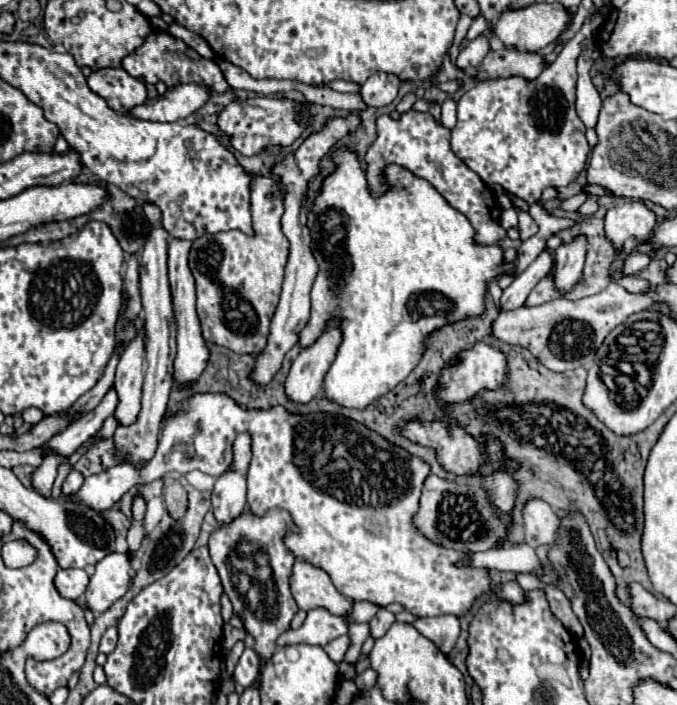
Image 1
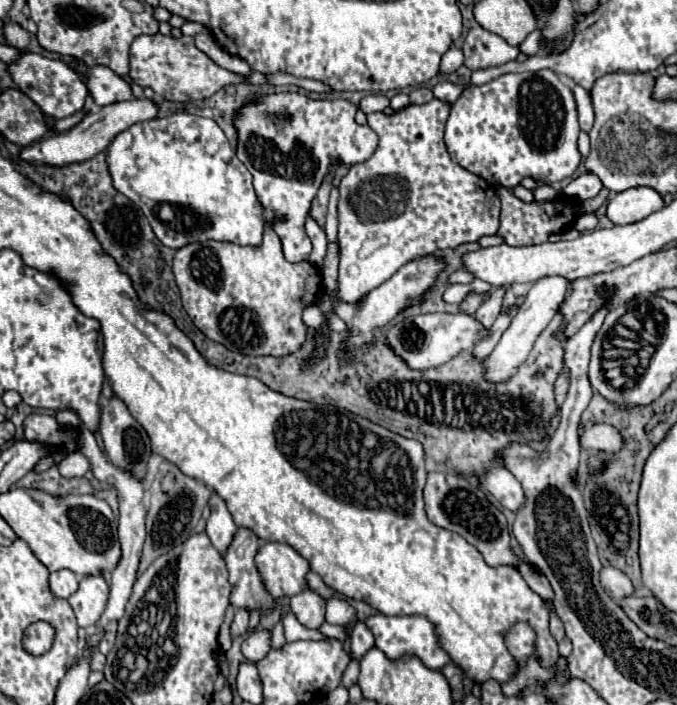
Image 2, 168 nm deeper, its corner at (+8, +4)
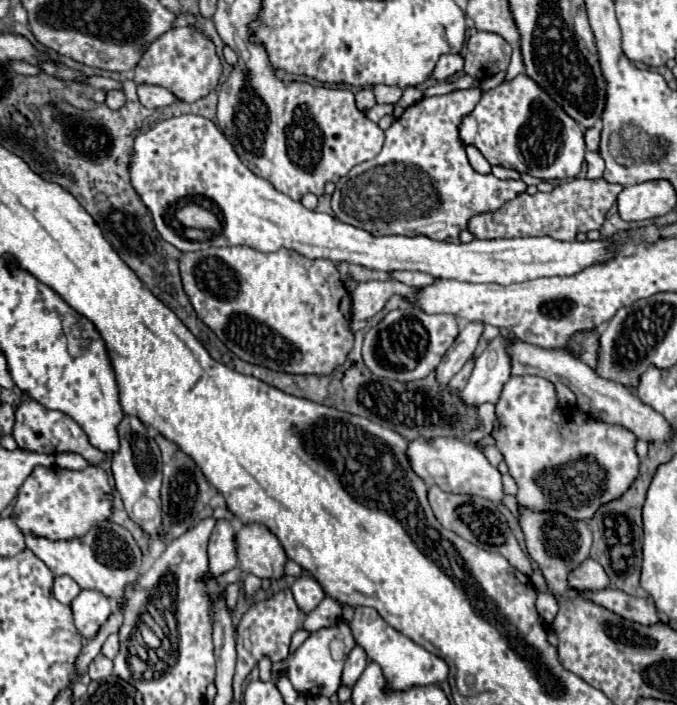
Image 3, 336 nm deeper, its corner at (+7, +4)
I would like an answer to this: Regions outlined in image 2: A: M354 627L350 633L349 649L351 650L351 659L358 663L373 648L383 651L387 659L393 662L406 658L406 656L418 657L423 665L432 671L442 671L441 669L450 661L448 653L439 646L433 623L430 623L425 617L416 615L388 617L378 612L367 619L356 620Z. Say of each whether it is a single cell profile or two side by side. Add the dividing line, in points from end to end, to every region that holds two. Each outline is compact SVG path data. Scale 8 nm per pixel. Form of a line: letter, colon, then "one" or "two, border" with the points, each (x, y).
A: two, border (362, 620), (370, 630), (374, 639), (374, 647)

